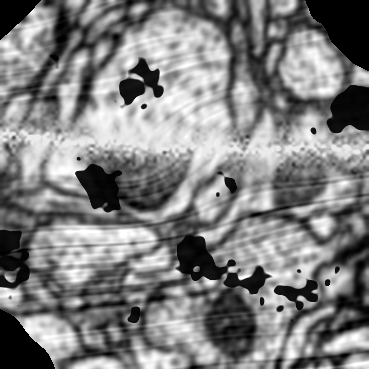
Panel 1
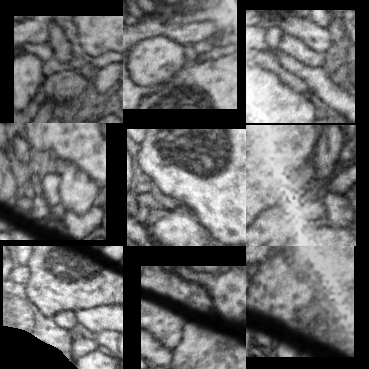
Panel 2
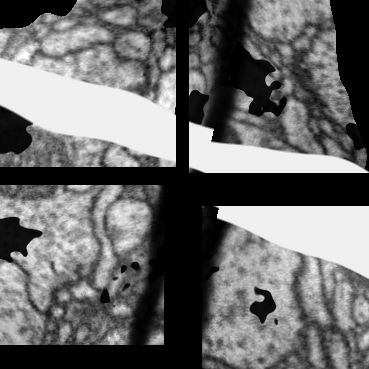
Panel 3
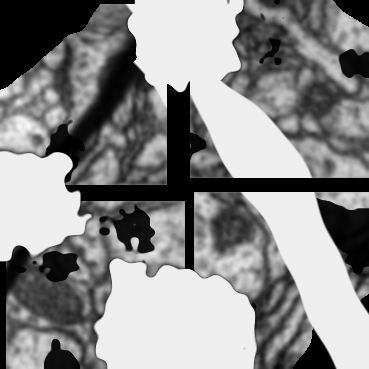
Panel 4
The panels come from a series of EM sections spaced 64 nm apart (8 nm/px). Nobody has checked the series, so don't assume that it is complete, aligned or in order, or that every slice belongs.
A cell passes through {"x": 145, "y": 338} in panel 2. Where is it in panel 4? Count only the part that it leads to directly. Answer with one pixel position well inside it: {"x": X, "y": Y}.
{"x": 56, "y": 115}

